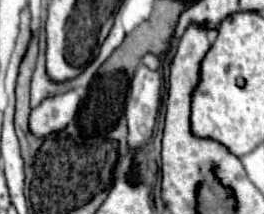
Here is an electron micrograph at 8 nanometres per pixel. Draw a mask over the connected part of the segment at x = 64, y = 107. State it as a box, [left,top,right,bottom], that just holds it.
[29,89,79,137]

